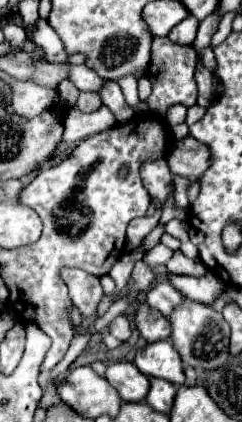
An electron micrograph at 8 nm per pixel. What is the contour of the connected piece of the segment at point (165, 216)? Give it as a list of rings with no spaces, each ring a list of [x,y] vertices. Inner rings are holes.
[[[171,195],[167,198],[162,207],[161,223],[167,223],[169,219],[173,218],[178,218],[184,221],[187,219],[187,216],[185,208],[176,208],[176,206],[174,205],[174,195]]]

